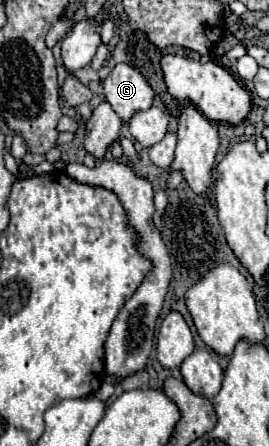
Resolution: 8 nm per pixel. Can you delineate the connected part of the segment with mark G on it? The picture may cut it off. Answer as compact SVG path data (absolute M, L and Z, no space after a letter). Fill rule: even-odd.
M115 65L105 79L105 101L115 109L123 123L135 113L149 109L153 95L147 79L131 65Z

